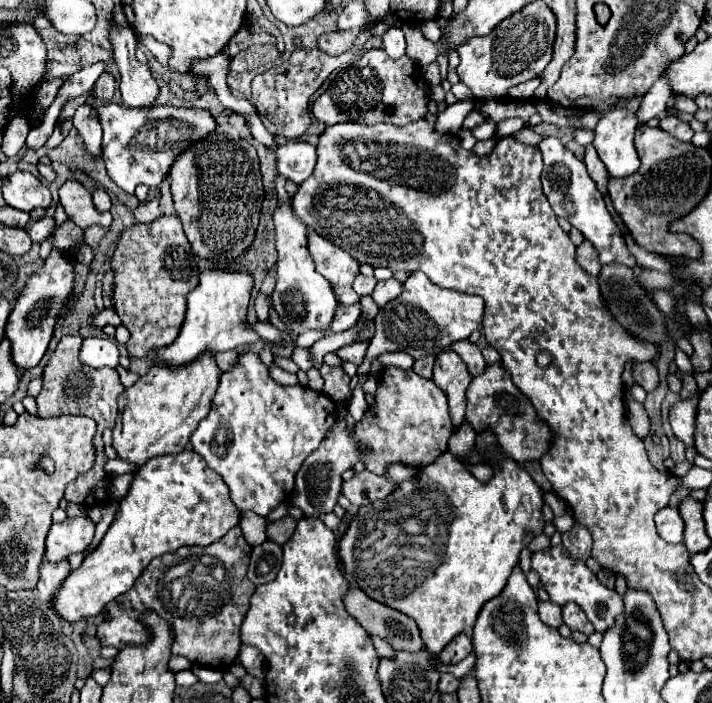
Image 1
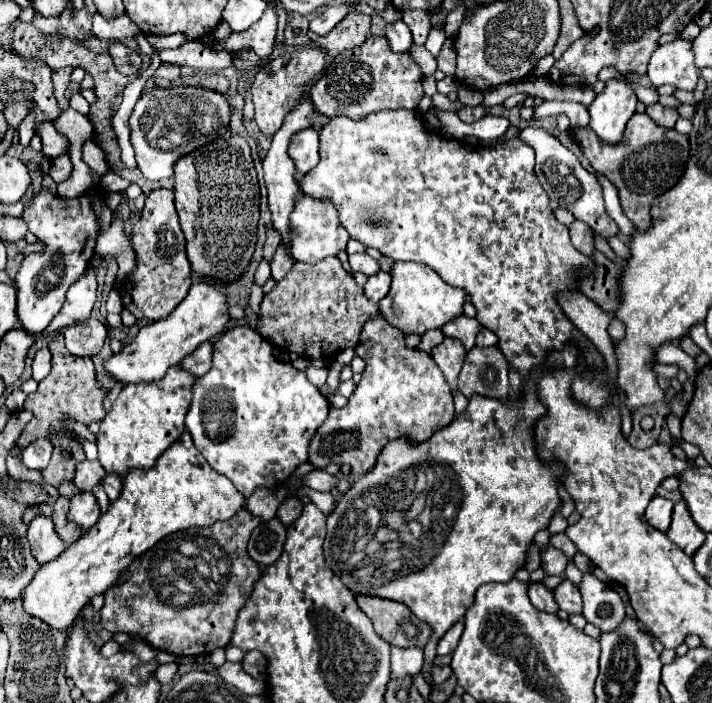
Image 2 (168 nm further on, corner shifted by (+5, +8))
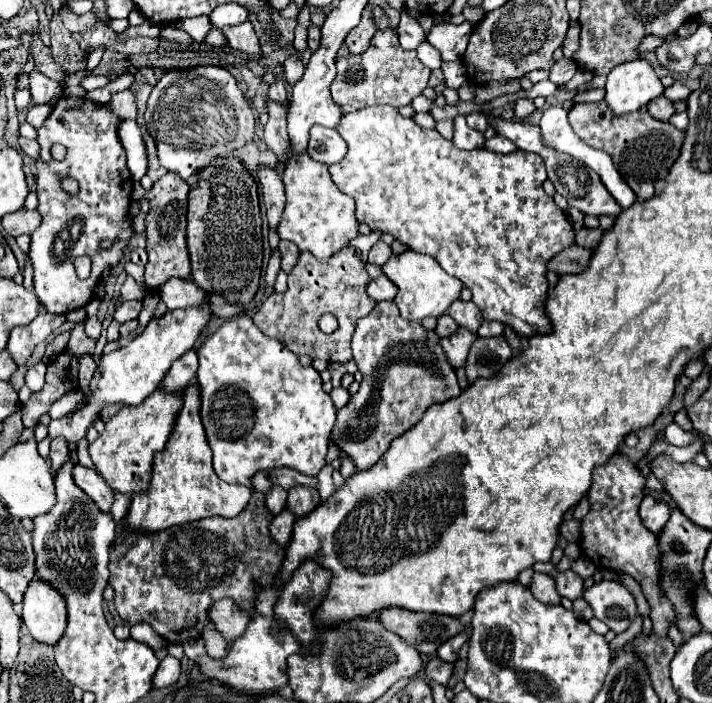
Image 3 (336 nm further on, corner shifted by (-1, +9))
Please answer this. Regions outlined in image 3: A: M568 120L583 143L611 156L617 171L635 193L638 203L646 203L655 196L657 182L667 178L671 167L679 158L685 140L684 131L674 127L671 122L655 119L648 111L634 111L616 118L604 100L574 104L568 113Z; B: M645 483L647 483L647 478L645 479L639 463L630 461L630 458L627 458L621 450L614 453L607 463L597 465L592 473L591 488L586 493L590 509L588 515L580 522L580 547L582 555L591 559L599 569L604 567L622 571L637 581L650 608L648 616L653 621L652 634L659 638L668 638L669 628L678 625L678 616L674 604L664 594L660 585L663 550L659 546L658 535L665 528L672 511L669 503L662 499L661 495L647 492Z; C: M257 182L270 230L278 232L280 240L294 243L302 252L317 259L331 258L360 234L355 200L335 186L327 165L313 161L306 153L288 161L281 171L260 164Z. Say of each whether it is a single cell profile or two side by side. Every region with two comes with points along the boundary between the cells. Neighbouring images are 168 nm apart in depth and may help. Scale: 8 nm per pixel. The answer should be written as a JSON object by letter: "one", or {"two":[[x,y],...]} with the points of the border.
{"A":"one","B":{"two":[[647,492],[638,506],[638,514],[640,520],[657,536]]},"C":{"two":[[281,171],[280,177],[283,184],[285,203],[281,221],[278,224],[278,231]]}}

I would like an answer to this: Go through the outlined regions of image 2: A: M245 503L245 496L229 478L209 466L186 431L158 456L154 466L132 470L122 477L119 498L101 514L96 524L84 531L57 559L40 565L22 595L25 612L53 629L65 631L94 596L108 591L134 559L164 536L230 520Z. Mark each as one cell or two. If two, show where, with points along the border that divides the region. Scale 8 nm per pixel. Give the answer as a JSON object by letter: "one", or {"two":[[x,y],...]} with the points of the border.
{"A":"one"}

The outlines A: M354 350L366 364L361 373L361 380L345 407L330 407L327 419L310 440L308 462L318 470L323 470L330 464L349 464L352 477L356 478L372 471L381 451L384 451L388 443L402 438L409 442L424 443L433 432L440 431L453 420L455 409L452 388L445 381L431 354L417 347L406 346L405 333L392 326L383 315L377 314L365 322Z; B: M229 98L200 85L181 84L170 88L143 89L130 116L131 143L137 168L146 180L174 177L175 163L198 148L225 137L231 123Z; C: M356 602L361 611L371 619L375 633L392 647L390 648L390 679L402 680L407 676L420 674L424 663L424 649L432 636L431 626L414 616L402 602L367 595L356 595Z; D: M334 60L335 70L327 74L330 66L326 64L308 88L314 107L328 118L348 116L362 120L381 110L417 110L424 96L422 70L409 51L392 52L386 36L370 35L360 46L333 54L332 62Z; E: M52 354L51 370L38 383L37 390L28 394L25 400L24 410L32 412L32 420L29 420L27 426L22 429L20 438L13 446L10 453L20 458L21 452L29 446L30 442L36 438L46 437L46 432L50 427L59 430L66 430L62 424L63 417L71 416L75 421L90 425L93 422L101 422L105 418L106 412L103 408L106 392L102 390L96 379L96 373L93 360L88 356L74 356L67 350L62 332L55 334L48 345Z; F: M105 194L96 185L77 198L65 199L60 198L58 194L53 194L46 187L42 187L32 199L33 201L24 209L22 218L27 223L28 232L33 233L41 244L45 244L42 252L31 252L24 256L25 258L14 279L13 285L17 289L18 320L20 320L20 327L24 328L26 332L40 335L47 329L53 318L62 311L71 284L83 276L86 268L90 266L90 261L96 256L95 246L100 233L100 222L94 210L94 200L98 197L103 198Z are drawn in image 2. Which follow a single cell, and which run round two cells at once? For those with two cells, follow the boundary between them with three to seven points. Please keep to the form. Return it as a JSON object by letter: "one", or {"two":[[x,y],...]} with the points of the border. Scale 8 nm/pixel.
{"A":"one","B":"one","C":{"two":[[392,647],[394,645],[404,648],[417,647],[423,649]]},"D":"one","E":"one","F":"one"}

